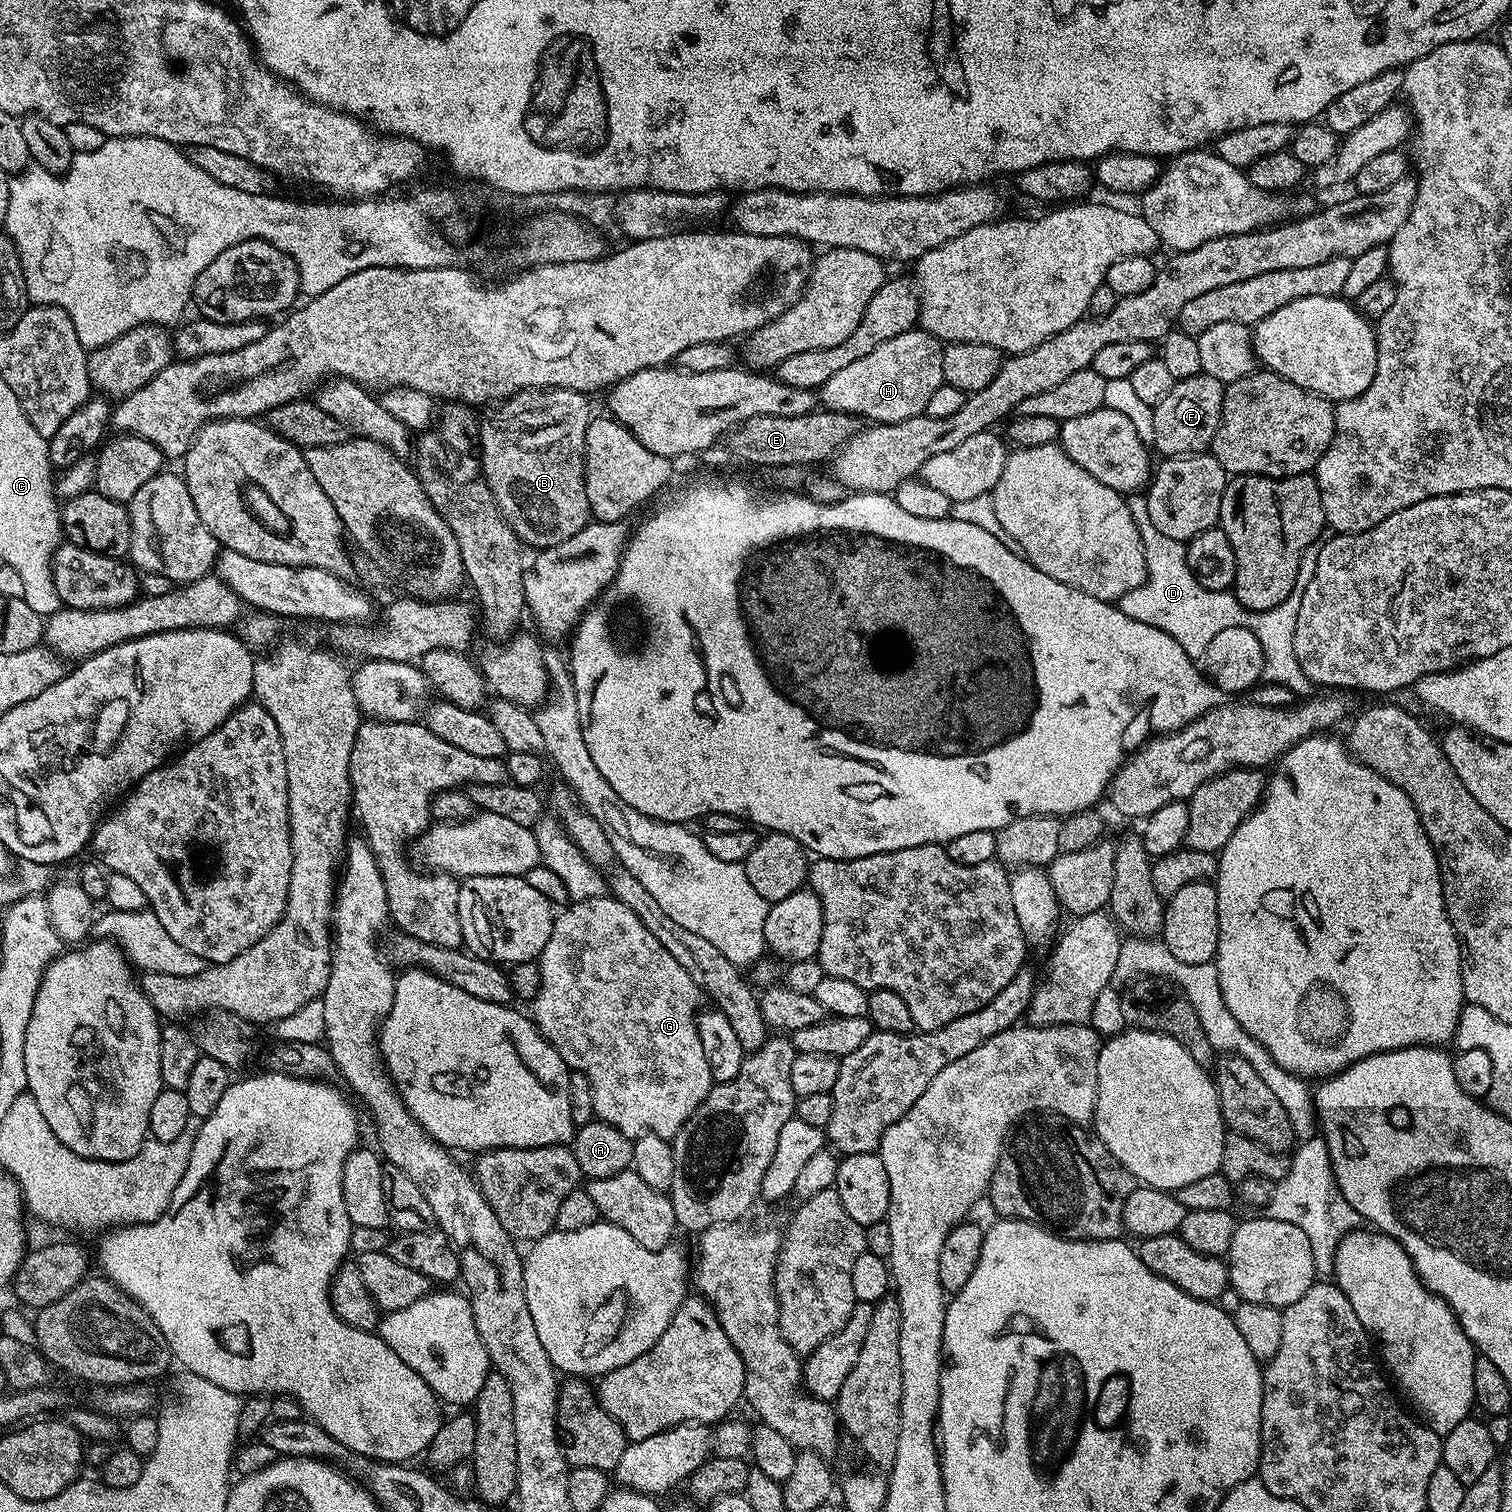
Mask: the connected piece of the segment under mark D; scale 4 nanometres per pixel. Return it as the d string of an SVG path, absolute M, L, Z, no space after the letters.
M1129 495L1127 502L1144 547L1148 576L1142 586L1130 590L1119 600L1118 607L1122 614L1130 614L1130 618L1138 622L1146 622L1162 629L1166 634L1173 636L1182 646L1182 650L1186 650L1186 654L1193 658L1203 657L1206 646L1210 646L1210 638L1214 638L1214 634L1220 633L1221 630L1230 626L1249 628L1254 638L1262 642L1263 679L1269 684L1288 687L1297 697L1311 697L1314 692L1312 680L1306 678L1302 666L1298 666L1298 658L1294 658L1294 626L1298 622L1300 593L1306 590L1306 586L1310 586L1310 578L1314 578L1312 556L1318 556L1316 548L1308 548L1308 560L1300 560L1295 590L1281 604L1265 612L1250 612L1237 602L1231 591L1206 590L1206 586L1200 584L1188 564L1187 547L1181 541L1166 538L1166 534L1159 532L1154 522L1150 522L1148 501L1143 495Z

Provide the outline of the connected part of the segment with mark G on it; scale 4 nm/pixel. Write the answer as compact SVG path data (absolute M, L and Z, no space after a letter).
M598 894L594 898L586 898L585 900L577 900L569 903L563 909L564 913L557 915L552 922L552 933L546 942L546 946L540 951L538 963L540 965L540 985L536 991L535 996L530 1001L530 1019L536 1025L537 1030L550 1042L550 1046L554 1046L554 1050L558 1050L558 1054L566 1061L572 1072L581 1072L585 1078L590 1082L590 1090L594 1094L594 1116L595 1119L606 1122L610 1126L614 1126L618 1130L622 1130L622 1134L631 1136L645 1136L647 1132L650 1134L658 1134L663 1140L671 1141L672 1137L678 1134L681 1126L688 1121L690 1114L694 1114L694 1110L706 1098L706 1094L712 1088L714 1083L712 1075L710 1074L710 1066L706 1063L706 1054L702 1051L702 1042L698 1042L698 1030L696 1029L696 1017L701 1011L702 993L700 987L694 982L694 978L690 978L690 974L686 969L679 964L678 961L670 954L670 950L666 950L666 946L662 946L662 942L658 942L658 938L654 938L654 934L650 934L650 930L646 930L646 926L642 926L642 922L638 918L638 914L634 914L634 910L630 910L630 906L622 906L622 902L618 902L611 894Z

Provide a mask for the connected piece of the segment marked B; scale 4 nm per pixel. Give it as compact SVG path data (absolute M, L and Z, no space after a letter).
M527 388L525 392L516 392L508 399L499 401L495 406L489 407L485 416L479 417L480 426L480 465L484 471L484 481L490 486L490 494L494 494L494 502L498 510L504 516L504 520L514 530L521 545L532 547L532 550L553 548L566 538L574 538L578 530L582 530L590 523L590 513L586 502L586 486L584 485L584 443L586 442L586 430L588 424L594 419L594 411L588 405L589 397L582 392L566 390L565 388Z

